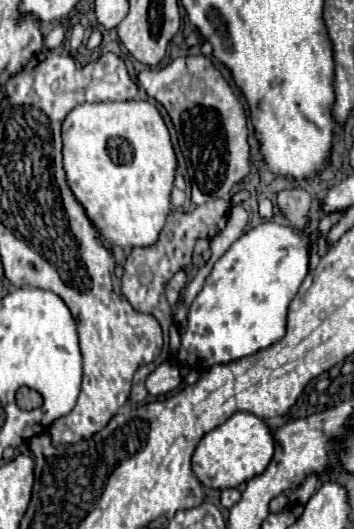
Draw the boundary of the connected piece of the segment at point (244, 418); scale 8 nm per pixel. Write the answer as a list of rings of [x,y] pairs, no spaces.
[[[235,413],[223,425],[205,433],[195,447],[191,469],[195,477],[211,489],[231,489],[243,481],[261,475],[273,457],[271,429],[251,413]]]

